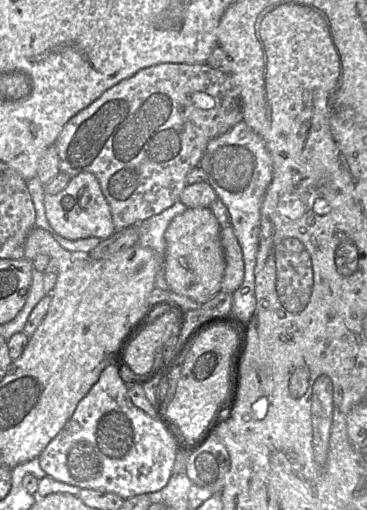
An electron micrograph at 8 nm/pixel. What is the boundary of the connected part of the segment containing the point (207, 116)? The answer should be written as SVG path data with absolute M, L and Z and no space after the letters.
M161 63L138 71L133 76L124 79L106 90L98 99L73 116L63 127L54 143L59 155L60 172L74 177L82 172L93 173L99 181L102 193L110 207L113 223L117 229L136 225L180 201L180 196L187 186L186 176L195 167L204 154L207 144L215 137L227 132L234 125L243 121L240 89L230 74L225 74L204 64Z

